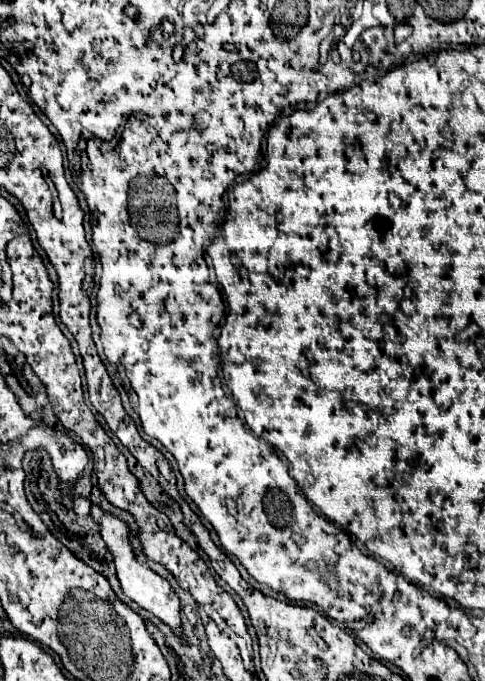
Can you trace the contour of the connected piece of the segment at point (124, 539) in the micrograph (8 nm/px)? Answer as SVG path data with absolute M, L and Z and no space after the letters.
M91 505L91 517L93 521L99 525L99 533L101 533L101 539L105 541L109 553L113 553L113 560L116 567L117 577L121 585L123 593L135 601L141 609L153 613L155 617L159 617L163 623L171 625L175 629L175 633L179 633L179 627L181 627L181 617L179 617L179 599L175 595L175 591L171 589L169 581L163 579L161 575L157 575L155 571L151 571L147 565L141 565L137 563L135 559L135 553L133 553L133 547L131 547L131 529L129 525L119 519L117 515L113 513L107 513L105 509L101 509L99 505Z

